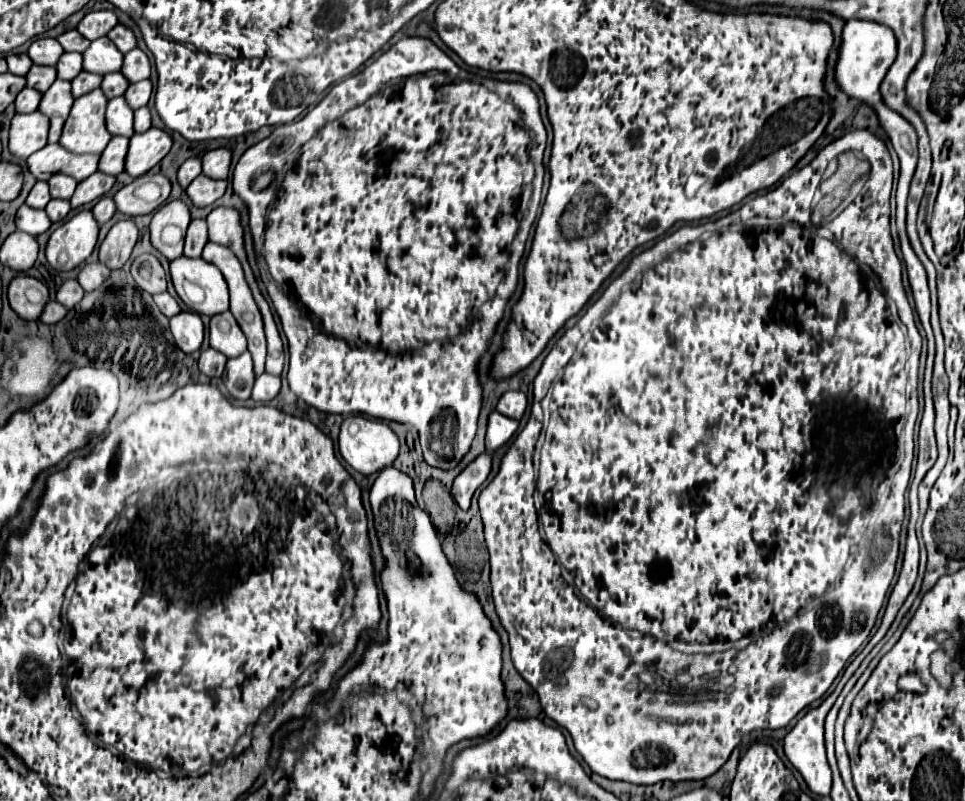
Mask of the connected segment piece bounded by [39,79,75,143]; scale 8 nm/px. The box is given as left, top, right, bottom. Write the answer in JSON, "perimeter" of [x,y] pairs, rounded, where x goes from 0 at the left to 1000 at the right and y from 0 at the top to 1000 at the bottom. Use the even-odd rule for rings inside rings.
{"perimeter":[[[59,99],[49,116],[45,116],[40,139],[53,149],[51,161],[51,179],[59,179],[63,171],[63,161],[72,146],[72,139],[76,134],[76,119],[74,119],[74,101]]]}

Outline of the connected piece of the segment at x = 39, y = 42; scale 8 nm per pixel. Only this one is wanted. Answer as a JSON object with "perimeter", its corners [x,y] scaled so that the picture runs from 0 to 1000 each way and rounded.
{"perimeter":[[[42,46],[36,49],[30,59],[30,71],[36,81],[59,81],[61,71],[65,69],[65,59],[59,54],[59,49]]]}

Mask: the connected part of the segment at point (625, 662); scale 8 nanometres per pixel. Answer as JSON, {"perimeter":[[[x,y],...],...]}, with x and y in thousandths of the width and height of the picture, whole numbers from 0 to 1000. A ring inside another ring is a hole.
{"perimeter":[[[886,161],[874,169],[872,174],[857,181],[840,206],[824,211],[818,221],[811,223],[807,233],[799,236],[797,241],[776,248],[764,263],[747,271],[745,276],[722,283],[706,283],[697,293],[679,303],[675,311],[655,322],[648,341],[637,348],[621,371],[621,376],[615,378],[598,401],[598,406],[588,411],[585,418],[575,428],[559,468],[554,471],[554,498],[548,528],[530,553],[515,596],[498,613],[496,620],[496,635],[503,655],[503,678],[509,695],[509,733],[513,743],[511,750],[519,780],[527,790],[530,823],[534,835],[556,863],[567,895],[592,915],[596,935],[604,943],[612,963],[621,965],[623,970],[652,975],[658,980],[677,980],[683,975],[726,975],[739,968],[755,948],[758,938],[768,928],[770,918],[782,910],[809,910],[818,905],[818,900],[830,885],[847,875],[861,858],[878,823],[894,805],[907,780],[909,765],[916,754],[917,740],[927,715],[932,663],[938,640],[938,613],[942,605],[947,569],[947,532],[952,514],[950,483],[954,421],[948,408],[946,386],[936,361],[934,326],[925,311],[922,288],[923,233],[925,201],[919,181],[898,161]],[[876,189],[890,189],[896,194],[903,203],[903,216],[888,248],[872,268],[859,276],[859,286],[867,298],[867,303],[863,303],[845,293],[840,281],[840,248],[853,226],[857,203]],[[590,433],[596,433],[592,453],[588,453]],[[560,549],[563,563],[560,562],[561,583],[556,596],[552,584],[552,561],[554,551]],[[555,598],[556,613],[564,623],[558,643],[552,630]],[[896,653],[901,655],[898,695],[890,685],[898,663]],[[699,798],[721,804],[710,808],[708,803],[699,803],[693,805],[698,814],[689,810],[689,815],[685,805],[681,818],[683,799],[693,804],[693,800]],[[668,828],[675,828],[680,835],[694,841],[697,838],[716,838],[716,845],[720,846],[743,845],[743,855],[739,858],[737,853],[737,873],[720,878],[695,875],[697,865],[675,863],[662,850],[660,843],[670,838]]]}

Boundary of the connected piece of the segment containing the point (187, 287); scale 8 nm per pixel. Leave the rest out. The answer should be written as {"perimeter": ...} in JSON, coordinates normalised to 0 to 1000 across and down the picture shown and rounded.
{"perimeter":[[[185,321],[177,326],[177,348],[183,368],[206,393],[237,388],[237,361],[231,341],[212,323]]]}

